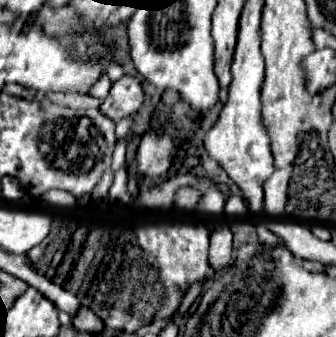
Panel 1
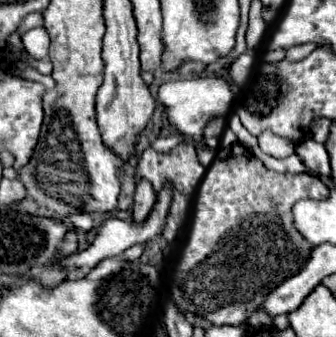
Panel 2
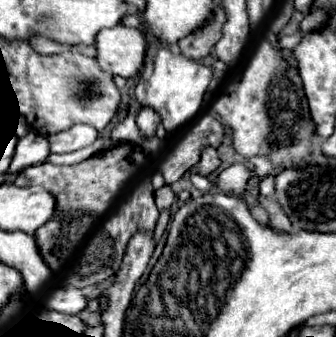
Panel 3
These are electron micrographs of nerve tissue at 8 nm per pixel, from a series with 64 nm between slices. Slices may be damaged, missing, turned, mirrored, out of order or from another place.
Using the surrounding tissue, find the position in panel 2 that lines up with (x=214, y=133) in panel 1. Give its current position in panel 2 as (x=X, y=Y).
(x=151, y=99)

